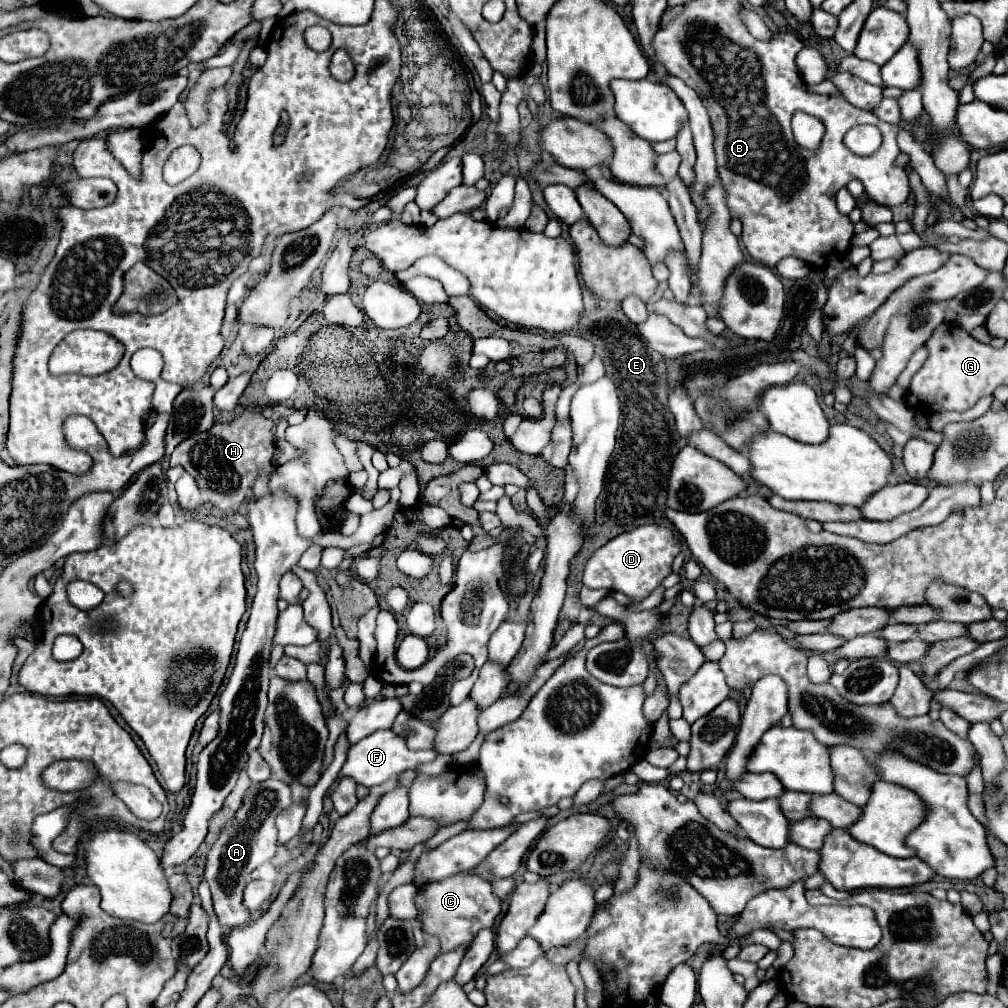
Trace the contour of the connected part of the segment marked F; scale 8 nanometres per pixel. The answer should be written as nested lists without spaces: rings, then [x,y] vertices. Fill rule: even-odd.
[[[377,731],[365,739],[361,739],[359,743],[351,745],[349,751],[347,751],[347,761],[339,773],[337,779],[353,779],[355,783],[359,785],[365,785],[365,787],[375,787],[375,785],[381,785],[383,781],[387,781],[389,777],[401,773],[401,771],[407,771],[407,769],[415,769],[417,765],[421,763],[427,763],[427,761],[433,761],[437,759],[439,753],[437,751],[411,751],[405,741],[401,737],[397,737],[393,731]]]

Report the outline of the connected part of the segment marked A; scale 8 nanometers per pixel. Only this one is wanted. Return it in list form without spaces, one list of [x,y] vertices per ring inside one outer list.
[[[267,779],[263,783],[251,785],[251,789],[247,791],[247,797],[243,799],[243,807],[237,811],[231,825],[223,829],[223,833],[211,847],[207,855],[205,881],[211,887],[213,907],[223,927],[235,929],[251,921],[251,913],[243,905],[245,881],[249,881],[249,873],[255,869],[259,855],[267,855],[269,859],[275,853],[275,847],[277,847],[275,817],[287,805],[291,805],[291,791],[287,783],[279,779]]]

